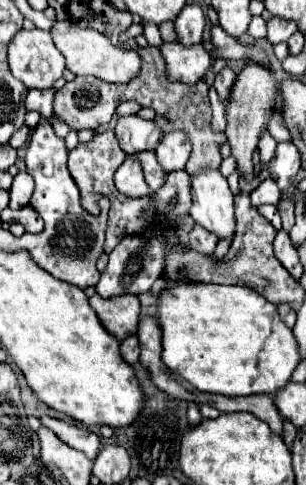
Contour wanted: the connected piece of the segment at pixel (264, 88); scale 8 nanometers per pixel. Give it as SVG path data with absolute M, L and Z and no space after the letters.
M245 65L243 71L239 73L233 93L229 101L225 103L225 113L227 113L227 143L231 145L233 157L239 163L239 171L243 173L245 179L253 177L253 163L251 163L251 153L257 149L257 139L259 133L265 131L265 123L271 117L271 111L275 107L275 97L277 97L277 79L269 69L261 69L259 65Z

